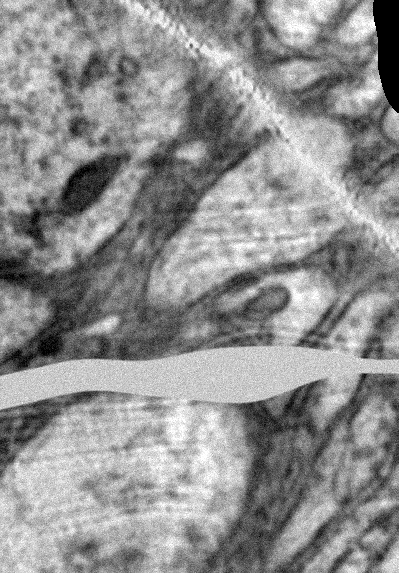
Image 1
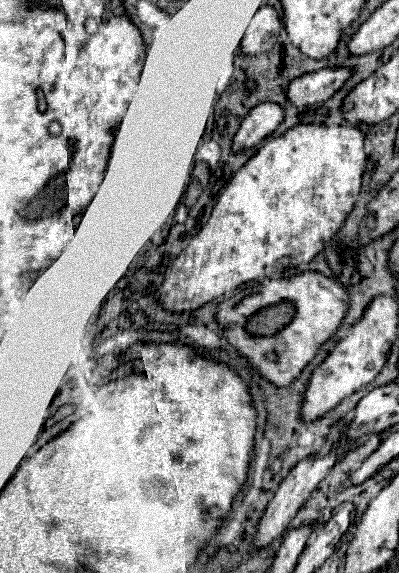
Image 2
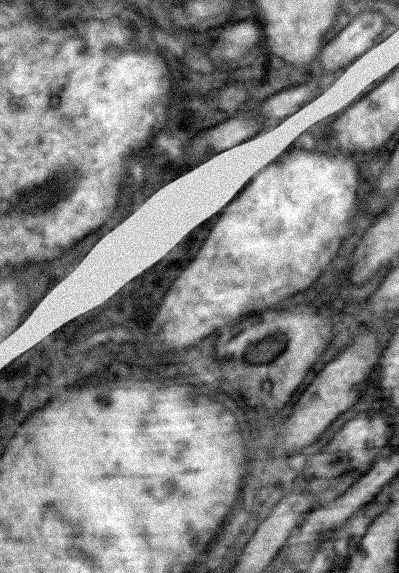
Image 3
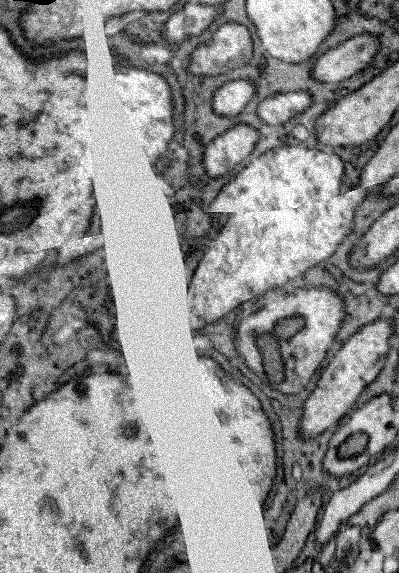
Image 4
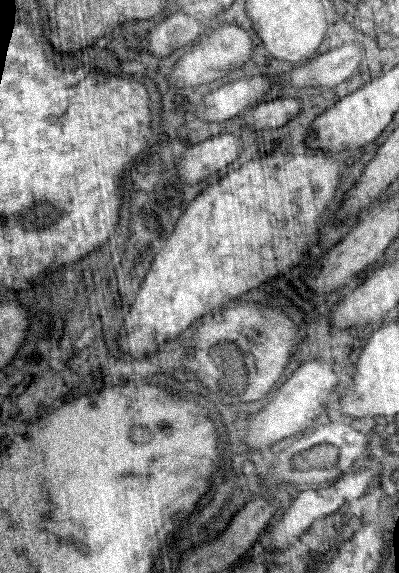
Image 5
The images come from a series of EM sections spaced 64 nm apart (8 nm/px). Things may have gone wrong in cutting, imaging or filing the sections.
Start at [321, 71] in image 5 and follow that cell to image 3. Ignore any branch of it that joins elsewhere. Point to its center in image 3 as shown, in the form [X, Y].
[355, 40]

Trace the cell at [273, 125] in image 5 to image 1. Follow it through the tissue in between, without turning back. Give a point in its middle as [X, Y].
[300, 74]

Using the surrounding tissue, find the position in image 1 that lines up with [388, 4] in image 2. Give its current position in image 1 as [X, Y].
[362, 8]

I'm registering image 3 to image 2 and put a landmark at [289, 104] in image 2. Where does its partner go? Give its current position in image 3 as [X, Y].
[272, 115]

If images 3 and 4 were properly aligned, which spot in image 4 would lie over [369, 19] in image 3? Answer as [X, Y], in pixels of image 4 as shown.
[377, 31]

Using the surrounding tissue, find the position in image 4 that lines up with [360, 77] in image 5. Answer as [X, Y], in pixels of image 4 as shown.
[362, 75]

